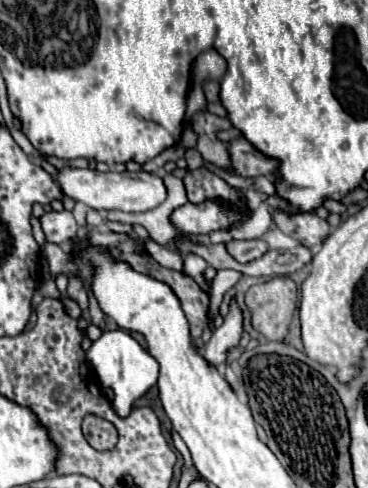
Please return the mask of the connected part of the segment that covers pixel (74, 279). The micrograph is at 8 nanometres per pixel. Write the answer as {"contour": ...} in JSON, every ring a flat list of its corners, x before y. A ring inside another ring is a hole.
{"contour":[[71,275,71,277,69,277,67,297,73,299,73,301,77,301,77,305,79,305,83,311,87,311,89,301,87,301,87,291,85,291,85,285,83,285,81,275]]}

